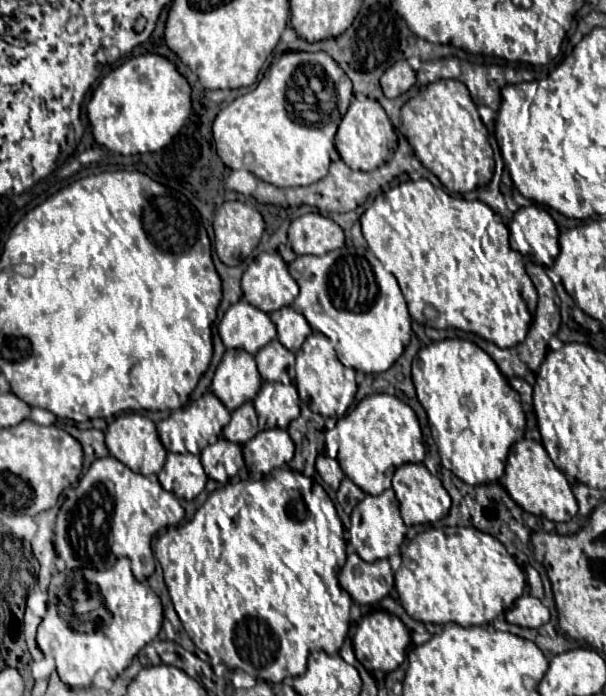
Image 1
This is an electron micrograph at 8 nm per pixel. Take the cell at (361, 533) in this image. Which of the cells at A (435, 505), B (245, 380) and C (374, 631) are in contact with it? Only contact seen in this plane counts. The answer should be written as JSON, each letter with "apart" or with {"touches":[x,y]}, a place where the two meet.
{"A":{"touches":[399,508]},"B":"apart","C":"apart"}

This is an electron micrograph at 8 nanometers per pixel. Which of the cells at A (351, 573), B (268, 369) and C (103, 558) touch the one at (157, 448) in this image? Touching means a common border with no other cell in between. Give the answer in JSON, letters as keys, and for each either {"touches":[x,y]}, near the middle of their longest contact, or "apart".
{"A":"apart","B":"apart","C":{"touches":[131,469]}}

